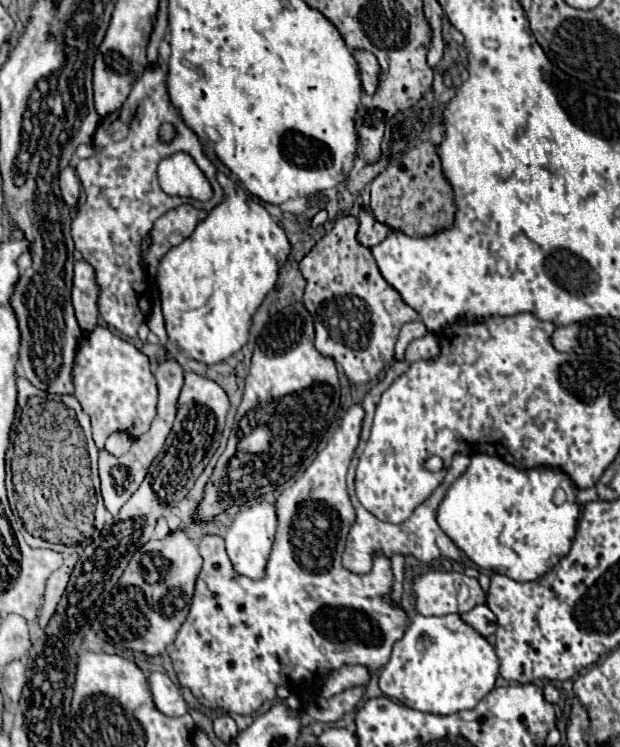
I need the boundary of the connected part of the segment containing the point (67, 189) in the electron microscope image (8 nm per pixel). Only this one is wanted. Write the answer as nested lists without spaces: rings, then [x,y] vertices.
[[[67,167],[67,169],[61,171],[59,187],[61,187],[63,201],[65,201],[69,207],[75,207],[75,205],[79,203],[79,195],[81,195],[81,183],[79,183],[73,167]]]

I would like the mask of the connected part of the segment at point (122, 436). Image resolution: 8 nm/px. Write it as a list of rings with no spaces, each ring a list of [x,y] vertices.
[[[113,433],[107,443],[105,443],[105,449],[113,455],[113,457],[121,457],[129,451],[131,447],[131,437],[127,433]]]

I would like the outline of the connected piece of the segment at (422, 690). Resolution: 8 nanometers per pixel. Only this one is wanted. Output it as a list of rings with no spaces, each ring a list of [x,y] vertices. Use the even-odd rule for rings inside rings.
[[[457,613],[443,617],[415,615],[405,629],[405,635],[393,645],[389,663],[379,675],[381,691],[403,705],[451,715],[463,709],[473,709],[493,687],[499,675],[499,659],[493,645],[467,625]]]

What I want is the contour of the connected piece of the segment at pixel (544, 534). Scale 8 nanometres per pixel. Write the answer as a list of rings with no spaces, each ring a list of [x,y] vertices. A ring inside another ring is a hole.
[[[477,453],[471,457],[469,469],[449,487],[437,509],[437,523],[477,567],[507,575],[515,581],[535,581],[553,569],[553,565],[557,565],[557,561],[561,561],[561,557],[565,557],[571,549],[579,519],[575,495],[575,485],[571,485],[571,479],[559,469],[535,467],[521,471],[513,465],[507,465],[499,457]],[[557,487],[567,493],[567,501],[563,505],[553,503],[553,493]]]

